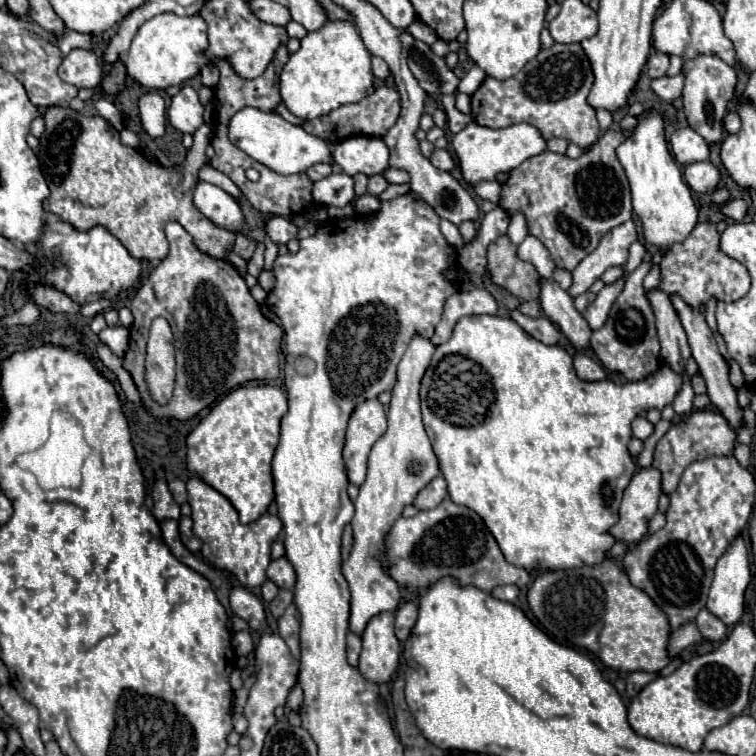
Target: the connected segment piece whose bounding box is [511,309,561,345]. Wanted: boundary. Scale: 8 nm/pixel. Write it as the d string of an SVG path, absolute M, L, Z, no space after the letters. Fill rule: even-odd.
M511 311L511 319L517 321L529 335L533 335L535 339L543 341L545 345L557 345L561 331L557 329L557 325L553 325L547 317L539 317L539 319L531 319L527 315L523 315L521 311Z

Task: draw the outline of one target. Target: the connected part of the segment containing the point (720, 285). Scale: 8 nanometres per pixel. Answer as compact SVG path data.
M713 223L695 225L695 229L689 233L689 237L681 243L675 243L661 259L661 285L665 293L681 293L685 301L689 301L693 307L699 307L705 311L705 303L711 297L717 297L719 301L737 301L749 291L749 271L731 257L725 257L719 251L719 233Z

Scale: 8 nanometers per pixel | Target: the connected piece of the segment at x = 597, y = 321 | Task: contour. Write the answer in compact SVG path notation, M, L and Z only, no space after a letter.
M625 279L617 281L617 285L605 285L605 289L597 293L597 299L581 313L583 319L587 321L589 329L593 329L593 331L601 329L601 325L605 323L605 317L609 315L613 301L617 299L617 293L621 293L621 289L623 289L623 283L625 283Z

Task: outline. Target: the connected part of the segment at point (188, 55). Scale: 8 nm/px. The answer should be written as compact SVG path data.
M161 13L145 21L133 37L131 49L125 57L127 73L147 89L167 89L171 85L181 85L195 77L201 67L207 63L205 51L207 41L207 23L201 15L179 17L175 13Z

